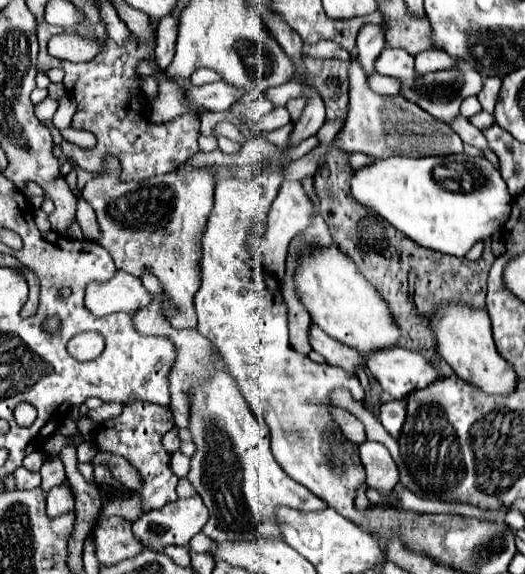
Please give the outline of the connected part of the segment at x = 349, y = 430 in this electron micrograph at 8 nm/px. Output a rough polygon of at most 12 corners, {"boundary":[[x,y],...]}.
{"boundary":[[332,406],[329,413],[349,441],[365,441],[365,427],[355,415]]}

